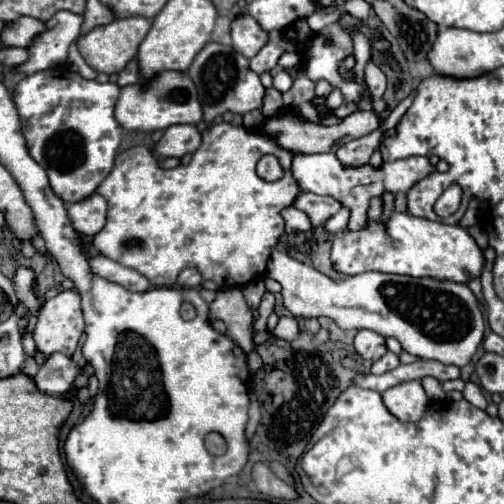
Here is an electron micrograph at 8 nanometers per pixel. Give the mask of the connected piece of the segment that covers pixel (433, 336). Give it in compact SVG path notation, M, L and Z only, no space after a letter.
M273 249L267 273L281 283L283 303L295 317L325 315L341 329L371 329L383 337L395 337L407 353L421 359L465 367L483 341L485 323L481 305L467 285L435 283L435 279L411 279L377 271L333 281L279 249Z

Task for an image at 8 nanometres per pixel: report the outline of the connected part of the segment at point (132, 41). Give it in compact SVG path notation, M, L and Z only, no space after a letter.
M127 17L127 19L115 19L109 25L103 27L95 27L93 31L89 31L85 37L79 39L79 53L83 55L83 59L97 71L97 73L119 73L125 69L125 65L135 59L139 43L143 41L143 37L147 35L147 31L151 29L151 21L145 17Z

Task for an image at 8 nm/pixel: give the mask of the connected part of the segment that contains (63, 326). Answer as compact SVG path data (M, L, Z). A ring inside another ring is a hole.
M61 291L57 297L49 299L33 331L37 349L45 355L55 351L63 355L73 355L81 335L85 333L85 321L81 311L81 297L77 291Z

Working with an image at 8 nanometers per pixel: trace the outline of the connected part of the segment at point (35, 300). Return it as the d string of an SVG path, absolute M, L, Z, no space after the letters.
M17 267L17 273L15 273L15 291L17 291L17 297L19 301L23 301L29 309L31 315L37 315L39 309L37 305L43 301L43 297L35 297L33 295L33 283L35 283L35 277L33 277L33 271L31 269L25 269L25 267Z

